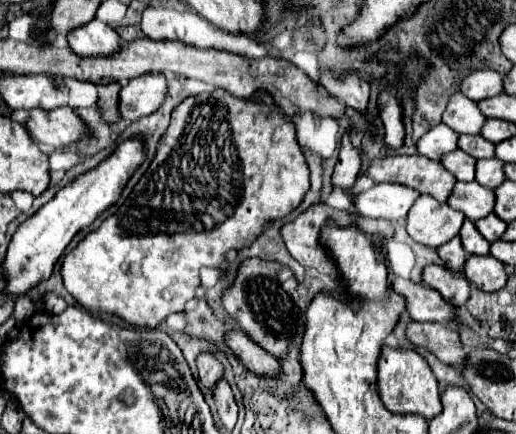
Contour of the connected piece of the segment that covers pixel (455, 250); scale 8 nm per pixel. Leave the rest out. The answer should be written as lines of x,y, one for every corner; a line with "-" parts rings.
457,236
449,242
445,242
443,246
439,246
437,254
445,262
445,266
451,270
461,270
467,260
467,252
461,248
461,240
457,240

